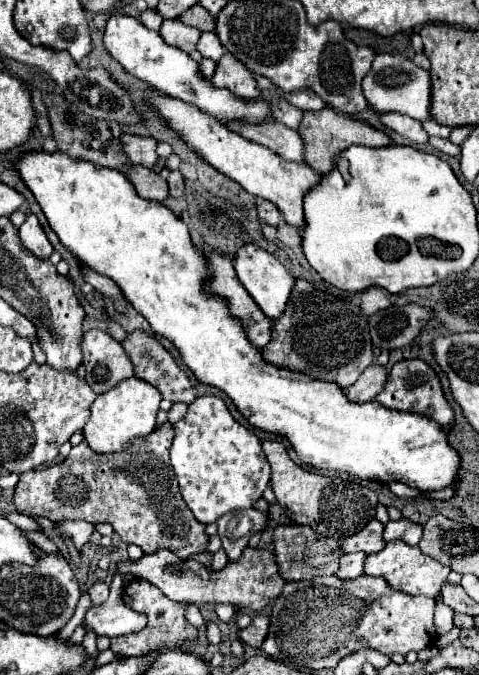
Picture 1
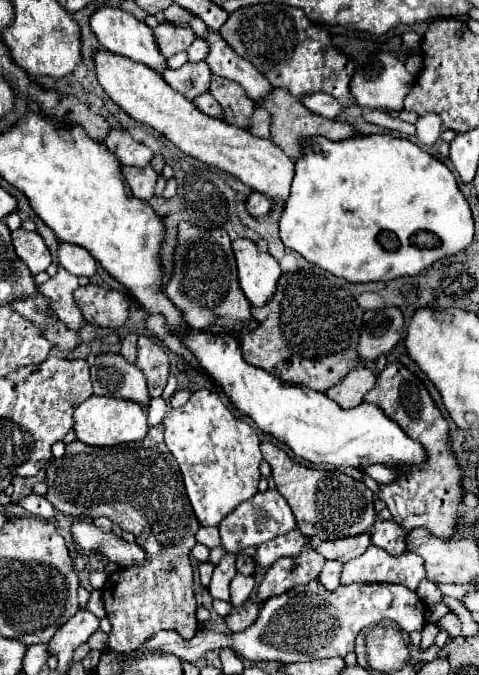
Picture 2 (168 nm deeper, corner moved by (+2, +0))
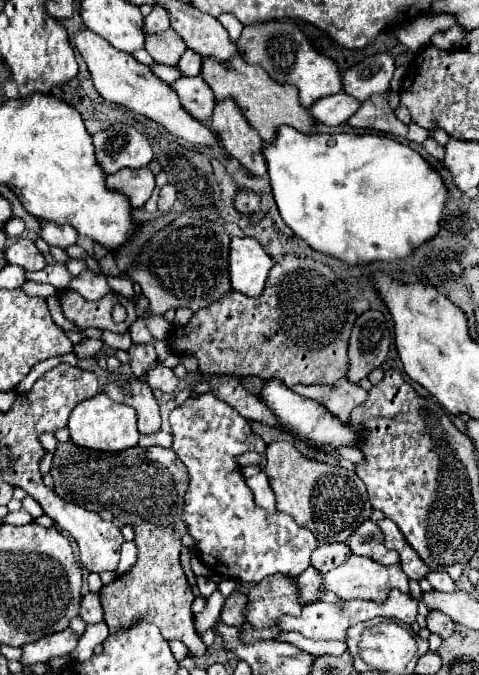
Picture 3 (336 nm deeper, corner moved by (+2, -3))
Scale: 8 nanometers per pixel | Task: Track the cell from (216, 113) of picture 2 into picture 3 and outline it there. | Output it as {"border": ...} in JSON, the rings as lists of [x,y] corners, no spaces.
{"border":[[[178,77],[172,85],[170,85],[178,97],[182,107],[198,121],[206,121],[212,111],[214,111],[214,95],[212,89],[208,87],[208,83],[204,83],[204,79],[198,77]]]}

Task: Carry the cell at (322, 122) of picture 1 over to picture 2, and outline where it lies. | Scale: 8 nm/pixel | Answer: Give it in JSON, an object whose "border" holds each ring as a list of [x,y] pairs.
{"border":[[[274,88],[274,92],[268,94],[268,98],[264,100],[264,106],[272,116],[272,142],[276,146],[280,146],[284,150],[284,154],[294,160],[302,154],[302,140],[304,138],[324,136],[328,140],[340,142],[340,140],[348,140],[352,136],[358,136],[358,132],[354,130],[352,124],[330,120],[330,118],[320,118],[320,116],[312,114],[308,108],[304,108],[304,104],[298,98],[294,98],[288,90],[282,90],[282,88]]]}

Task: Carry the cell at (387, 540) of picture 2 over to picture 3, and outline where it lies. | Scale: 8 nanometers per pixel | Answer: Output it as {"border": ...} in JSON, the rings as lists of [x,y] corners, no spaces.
{"border":[[[364,521],[354,533],[352,537],[346,539],[346,545],[350,547],[350,551],[354,555],[366,555],[382,565],[392,565],[398,563],[398,555],[396,551],[390,551],[384,547],[384,539],[382,539],[382,531],[376,523],[372,521]]]}

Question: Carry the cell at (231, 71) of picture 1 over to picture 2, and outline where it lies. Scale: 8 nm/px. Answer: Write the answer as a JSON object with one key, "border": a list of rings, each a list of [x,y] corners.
{"border":[[[212,76],[210,94],[220,102],[224,108],[224,118],[228,124],[244,128],[248,124],[248,118],[254,110],[254,102],[248,98],[244,88],[238,82],[226,80],[222,76]]]}

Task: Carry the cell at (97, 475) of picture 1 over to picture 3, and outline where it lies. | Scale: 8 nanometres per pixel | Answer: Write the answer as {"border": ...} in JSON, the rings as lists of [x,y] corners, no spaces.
{"border":[[[68,441],[56,445],[50,473],[60,497],[78,501],[88,511],[108,509],[114,517],[120,517],[124,507],[124,523],[132,525],[136,531],[136,565],[122,577],[116,577],[114,583],[100,589],[104,623],[110,633],[116,633],[130,623],[154,623],[166,641],[180,639],[194,657],[202,657],[206,645],[194,629],[194,615],[190,609],[194,593],[178,559],[182,549],[180,537],[186,535],[182,509],[184,493],[188,489],[188,471],[178,455],[164,447],[132,447],[120,453],[102,453]]]}

